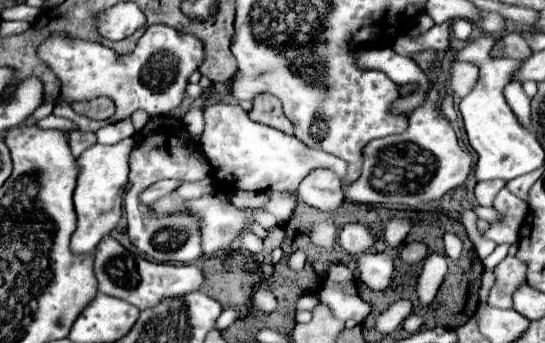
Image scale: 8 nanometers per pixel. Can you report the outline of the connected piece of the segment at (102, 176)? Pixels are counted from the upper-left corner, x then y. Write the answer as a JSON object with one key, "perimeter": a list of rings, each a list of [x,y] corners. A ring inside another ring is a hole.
{"perimeter":[[[125,138],[116,144],[95,144],[77,158],[81,174],[73,194],[75,212],[77,212],[77,230],[71,236],[73,254],[91,254],[101,238],[109,234],[121,220],[121,194],[127,188],[129,176],[129,152],[134,148],[134,139]]]}

